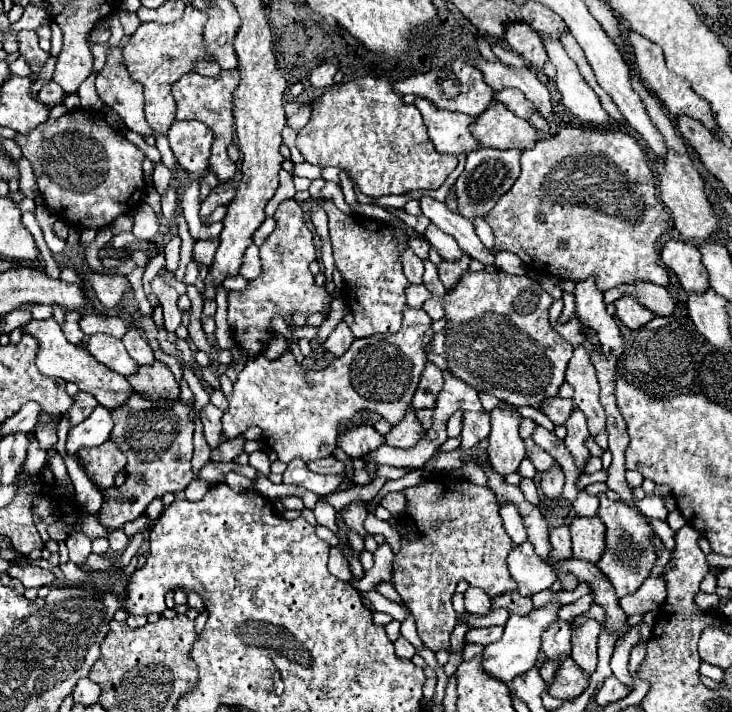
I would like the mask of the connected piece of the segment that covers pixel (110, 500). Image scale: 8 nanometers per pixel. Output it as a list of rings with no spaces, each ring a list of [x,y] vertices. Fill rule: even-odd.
[[[137,391],[127,397],[127,401],[121,407],[109,409],[115,427],[111,431],[111,441],[125,453],[127,465],[125,465],[125,483],[121,487],[113,485],[107,489],[101,489],[103,495],[103,505],[97,513],[97,519],[107,531],[121,529],[125,523],[137,519],[139,515],[145,513],[147,505],[155,497],[163,497],[165,493],[177,493],[183,491],[193,479],[191,471],[191,455],[193,455],[193,421],[189,419],[191,405],[183,399],[149,399]]]

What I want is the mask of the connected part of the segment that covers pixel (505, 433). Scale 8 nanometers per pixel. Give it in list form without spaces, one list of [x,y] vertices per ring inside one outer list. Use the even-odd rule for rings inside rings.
[[[495,407],[491,411],[491,433],[487,437],[489,463],[499,475],[517,471],[525,457],[525,443],[519,437],[523,417],[515,407]]]

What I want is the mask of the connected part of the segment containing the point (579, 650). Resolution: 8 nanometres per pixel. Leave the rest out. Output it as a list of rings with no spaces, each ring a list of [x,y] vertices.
[[[589,619],[579,629],[579,633],[573,635],[571,659],[589,675],[595,671],[595,665],[597,665],[597,637],[599,637],[599,631],[601,631],[601,625],[595,619]]]

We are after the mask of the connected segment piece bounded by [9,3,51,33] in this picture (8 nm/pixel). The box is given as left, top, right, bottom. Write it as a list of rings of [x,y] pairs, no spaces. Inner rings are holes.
[[[29,3],[29,5],[25,7],[23,17],[21,17],[17,23],[13,23],[9,31],[11,31],[11,33],[17,33],[17,31],[21,31],[21,29],[39,29],[39,27],[47,25],[47,23],[51,21],[47,9],[49,9],[47,5],[45,5],[45,7],[37,7],[37,5]]]

